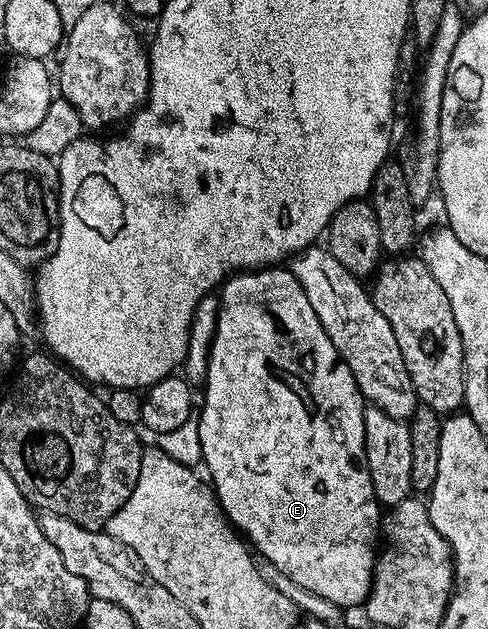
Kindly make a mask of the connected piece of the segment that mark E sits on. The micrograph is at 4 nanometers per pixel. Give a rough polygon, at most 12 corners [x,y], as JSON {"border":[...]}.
{"border":[[289,269],[222,284],[222,514],[341,609],[374,580],[367,404]]}

